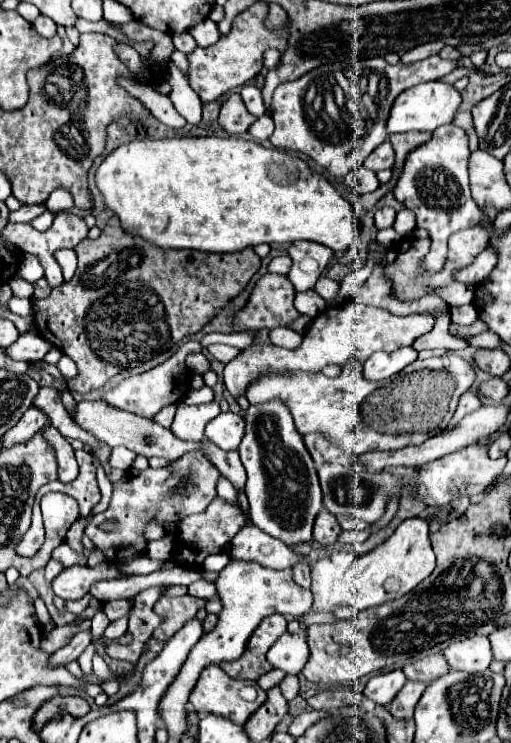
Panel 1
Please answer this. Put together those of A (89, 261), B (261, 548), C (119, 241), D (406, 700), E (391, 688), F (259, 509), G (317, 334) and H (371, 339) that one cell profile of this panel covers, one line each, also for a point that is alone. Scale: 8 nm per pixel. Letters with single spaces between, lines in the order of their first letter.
A C
B
D
E
F
G H

